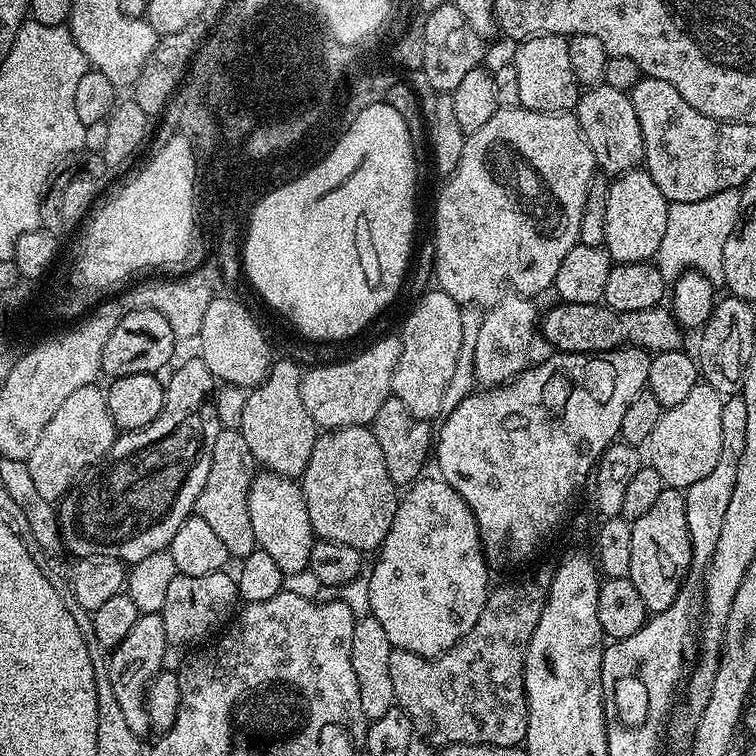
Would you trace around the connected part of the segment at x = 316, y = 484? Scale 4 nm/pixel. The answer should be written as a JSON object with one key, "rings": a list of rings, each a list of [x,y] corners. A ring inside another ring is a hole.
{"rings":[[[346,426],[321,431],[314,450],[310,450],[302,487],[312,530],[319,539],[342,542],[342,546],[354,546],[365,554],[379,549],[390,530],[390,522],[394,522],[398,485],[386,471],[378,438],[374,438],[371,427]]]}

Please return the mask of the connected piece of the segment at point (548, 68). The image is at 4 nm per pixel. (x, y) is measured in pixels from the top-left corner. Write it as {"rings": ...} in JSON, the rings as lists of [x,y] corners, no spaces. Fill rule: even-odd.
{"rings":[[[531,36],[528,40],[519,41],[515,45],[516,53],[510,56],[510,63],[514,70],[518,70],[518,98],[519,107],[529,108],[535,112],[567,112],[575,109],[576,103],[582,95],[582,85],[576,81],[574,66],[570,66],[570,46],[568,40],[562,36]]]}

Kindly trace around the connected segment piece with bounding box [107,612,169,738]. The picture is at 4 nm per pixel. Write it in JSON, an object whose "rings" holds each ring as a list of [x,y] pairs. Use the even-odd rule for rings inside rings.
{"rings":[[[145,612],[134,622],[134,630],[126,634],[126,638],[111,649],[107,657],[110,678],[110,690],[114,690],[114,698],[118,707],[122,709],[125,721],[134,730],[134,734],[141,738],[152,732],[150,714],[146,710],[146,698],[150,682],[162,670],[162,654],[166,654],[168,645],[166,626],[162,626],[162,618],[158,612]]]}

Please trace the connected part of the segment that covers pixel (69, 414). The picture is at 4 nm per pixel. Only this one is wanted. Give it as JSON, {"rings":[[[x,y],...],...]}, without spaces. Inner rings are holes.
{"rings":[[[87,384],[82,386],[82,390],[74,390],[74,394],[62,402],[54,418],[46,422],[46,430],[42,430],[42,438],[26,462],[42,498],[56,502],[64,497],[85,472],[99,465],[107,456],[117,435],[118,429],[110,418],[105,389],[96,384]]]}

